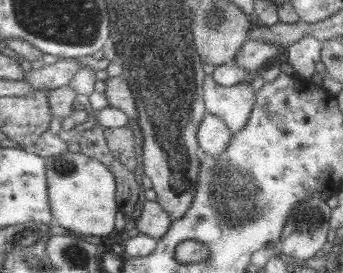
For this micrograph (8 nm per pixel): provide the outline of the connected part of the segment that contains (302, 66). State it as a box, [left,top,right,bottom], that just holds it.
[286,36,323,80]

